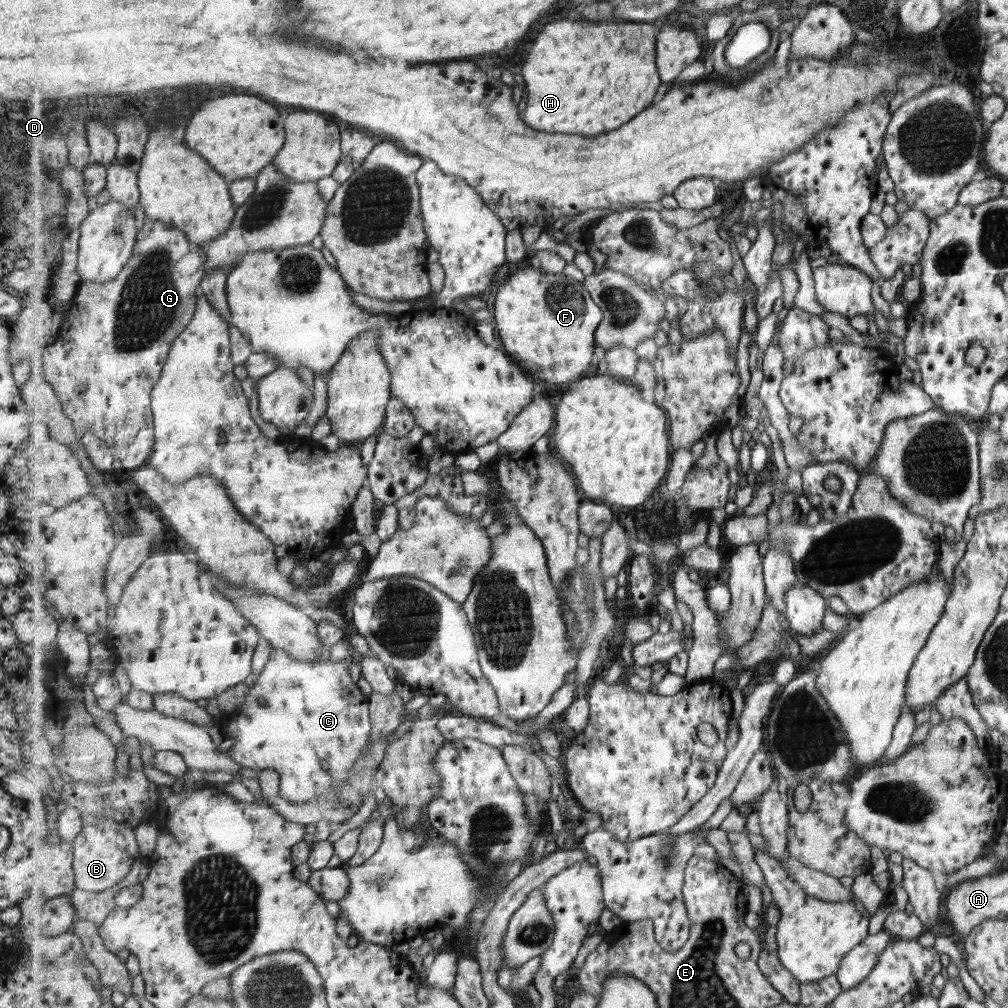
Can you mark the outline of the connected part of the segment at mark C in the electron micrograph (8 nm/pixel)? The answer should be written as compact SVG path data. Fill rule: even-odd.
M275 648L244 702L233 714L224 718L224 735L232 736L235 741L230 755L245 768L277 770L281 774L281 797L285 801L301 805L315 796L329 792L333 784L345 783L357 760L370 746L373 729L370 699L355 685L350 664L350 659L338 662L300 661L285 649ZM260 700L266 704L262 706Z

